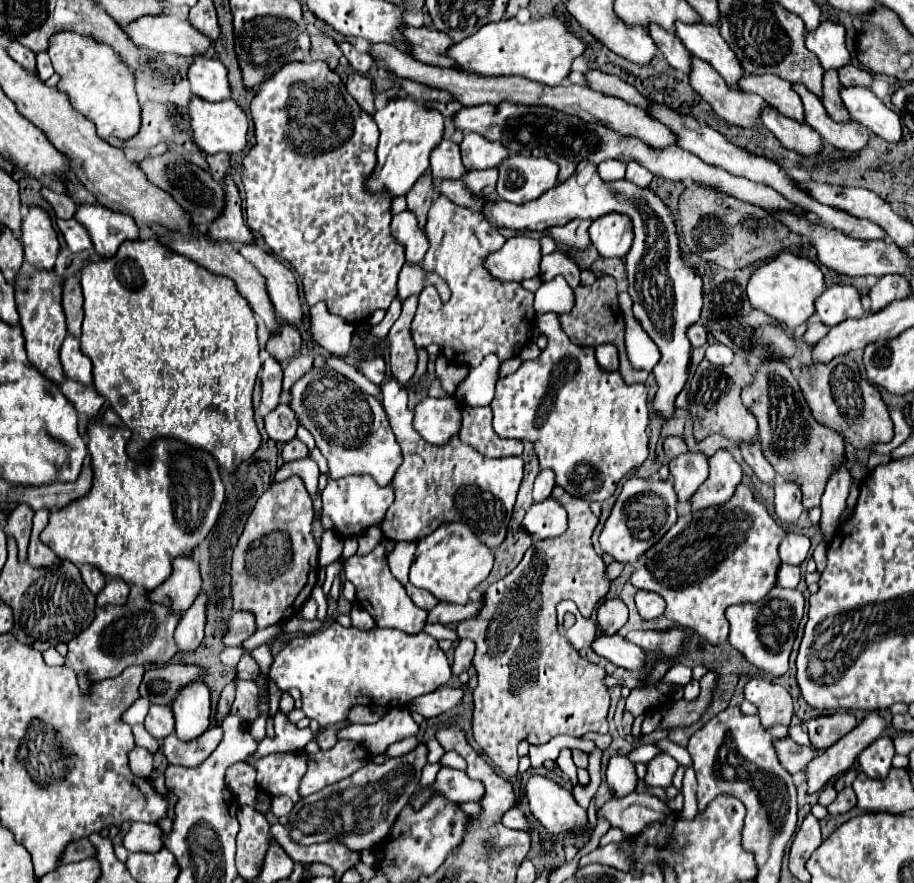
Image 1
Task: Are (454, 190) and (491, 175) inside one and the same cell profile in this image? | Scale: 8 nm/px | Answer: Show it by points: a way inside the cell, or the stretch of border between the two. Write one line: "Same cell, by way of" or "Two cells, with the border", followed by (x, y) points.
Two cells, with the border (461, 179), (463, 185), (466, 185), (466, 188), (470, 190), (471, 197), (474, 197), (475, 199), (484, 199), (487, 197), (492, 197)

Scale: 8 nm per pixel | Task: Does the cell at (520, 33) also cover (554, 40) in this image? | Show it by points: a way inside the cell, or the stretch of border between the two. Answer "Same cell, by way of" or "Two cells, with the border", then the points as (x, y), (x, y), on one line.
Same cell, by way of (536, 38)

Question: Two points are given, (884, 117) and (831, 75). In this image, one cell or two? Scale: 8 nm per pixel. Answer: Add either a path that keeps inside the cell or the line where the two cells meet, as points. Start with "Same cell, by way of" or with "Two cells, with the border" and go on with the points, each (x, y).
Two cells, with the border (843, 87), (840, 94), (848, 112), (850, 112), (850, 116), (852, 116), (852, 120)

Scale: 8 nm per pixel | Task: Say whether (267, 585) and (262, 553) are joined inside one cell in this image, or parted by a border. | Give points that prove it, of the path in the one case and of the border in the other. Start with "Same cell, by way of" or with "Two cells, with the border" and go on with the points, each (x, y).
Same cell, by way of (260, 569)

